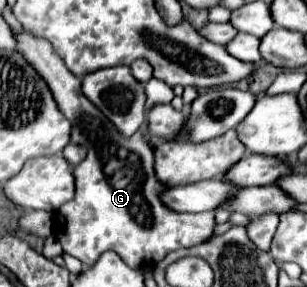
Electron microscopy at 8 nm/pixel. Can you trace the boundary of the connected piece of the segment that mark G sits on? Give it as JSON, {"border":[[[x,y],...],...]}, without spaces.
{"border":[[[23,30],[17,34],[17,48],[31,64],[35,64],[35,68],[39,68],[59,110],[71,120],[71,142],[93,146],[93,156],[87,156],[73,170],[77,182],[73,202],[63,204],[55,214],[55,236],[67,254],[79,258],[85,266],[91,266],[105,250],[115,250],[131,268],[143,268],[149,262],[163,260],[173,250],[191,248],[215,236],[215,212],[177,214],[163,208],[159,192],[165,186],[155,180],[153,146],[145,140],[145,134],[135,132],[131,138],[123,136],[99,108],[85,98],[81,80],[65,68],[45,40],[33,40],[33,36]]]}

